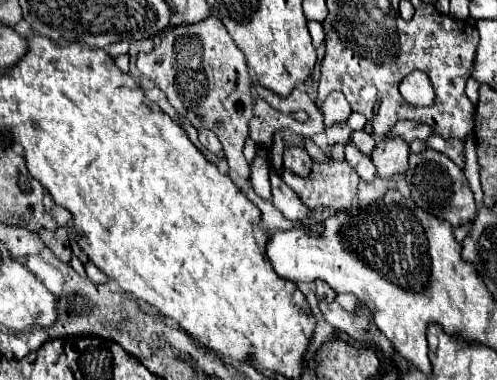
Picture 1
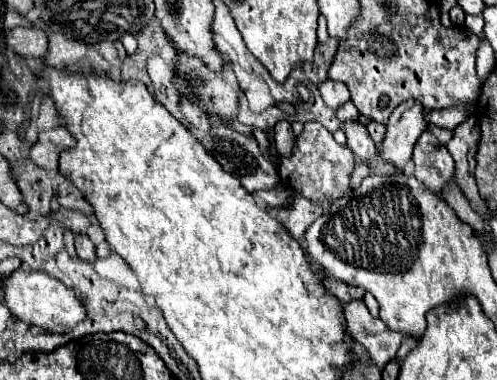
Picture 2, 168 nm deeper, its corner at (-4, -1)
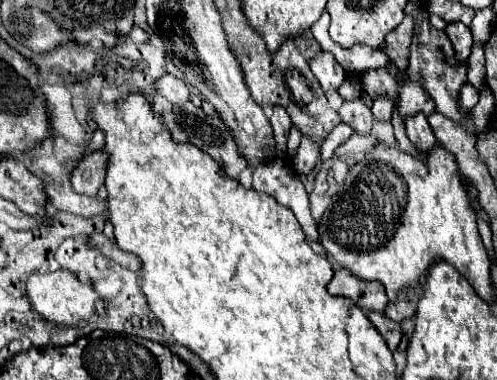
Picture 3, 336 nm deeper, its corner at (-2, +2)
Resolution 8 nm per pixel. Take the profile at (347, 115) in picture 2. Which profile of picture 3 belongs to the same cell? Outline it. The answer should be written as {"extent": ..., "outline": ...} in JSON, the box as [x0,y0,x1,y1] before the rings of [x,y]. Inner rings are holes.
{"extent":[339,75,361,99],"outline":[[[347,75],[343,85],[339,87],[339,95],[343,99],[357,99],[361,95],[361,85],[359,85],[359,79],[355,75]]]}

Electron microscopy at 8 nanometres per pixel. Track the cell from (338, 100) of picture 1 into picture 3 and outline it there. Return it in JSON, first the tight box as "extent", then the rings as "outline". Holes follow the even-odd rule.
{"extent":[311,51,345,91],"outline":[[[319,51],[311,61],[311,71],[315,73],[315,77],[319,79],[323,91],[329,91],[329,89],[337,89],[343,79],[345,79],[345,71],[341,65],[337,65],[335,57],[329,53],[329,51]]]}

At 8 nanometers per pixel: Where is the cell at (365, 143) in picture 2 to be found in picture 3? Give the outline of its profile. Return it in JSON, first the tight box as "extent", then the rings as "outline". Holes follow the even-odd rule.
{"extent":[339,99,373,135],"outline":[[[355,99],[355,101],[345,101],[339,107],[339,115],[341,121],[349,123],[357,133],[367,135],[371,131],[371,123],[373,123],[373,115],[369,105],[365,105],[363,99]]]}

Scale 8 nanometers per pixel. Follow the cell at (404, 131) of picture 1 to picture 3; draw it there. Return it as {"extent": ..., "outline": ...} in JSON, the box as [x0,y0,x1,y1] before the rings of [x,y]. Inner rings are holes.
{"extent":[459,83,479,109],"outline":[[[467,83],[467,85],[463,85],[463,89],[461,89],[461,95],[459,95],[459,105],[461,105],[461,109],[473,109],[475,105],[477,105],[477,101],[479,101],[479,91],[471,85],[471,83]]]}

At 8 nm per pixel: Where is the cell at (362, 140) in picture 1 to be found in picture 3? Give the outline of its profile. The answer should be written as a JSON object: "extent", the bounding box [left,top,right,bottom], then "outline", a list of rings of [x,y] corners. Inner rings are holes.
{"extent":[373,97,393,121],"outline":[[[377,97],[377,101],[373,101],[373,117],[379,121],[389,121],[391,113],[393,113],[393,101],[391,99],[383,99]]]}

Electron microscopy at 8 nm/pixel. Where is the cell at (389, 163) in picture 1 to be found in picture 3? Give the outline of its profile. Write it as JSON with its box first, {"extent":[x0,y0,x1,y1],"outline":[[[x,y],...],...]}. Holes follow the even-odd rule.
{"extent":[399,81,435,117],"outline":[[[409,81],[407,85],[401,87],[401,97],[399,97],[399,113],[403,117],[413,115],[413,113],[425,113],[431,115],[435,111],[435,103],[431,101],[431,97],[427,95],[427,91],[419,85],[415,85],[415,81]]]}

